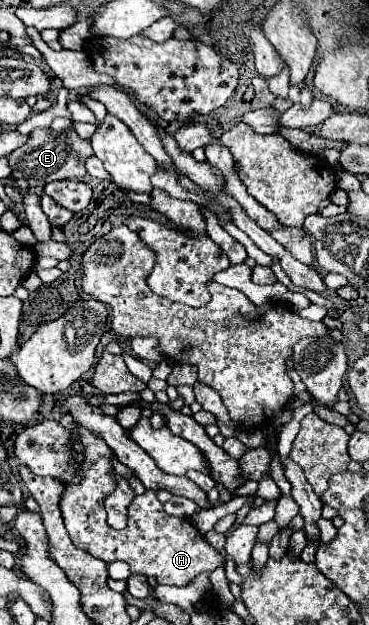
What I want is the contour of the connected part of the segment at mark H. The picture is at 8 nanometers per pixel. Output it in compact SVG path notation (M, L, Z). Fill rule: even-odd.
M79 426L79 440L75 448L83 452L83 464L79 484L67 484L61 500L61 512L65 518L67 532L73 544L103 562L123 560L131 566L131 574L143 574L145 578L155 578L157 584L187 586L201 572L211 574L215 568L225 564L225 558L205 542L205 538L193 528L189 518L173 518L165 514L163 504L157 500L153 490L147 490L129 506L129 522L123 530L113 530L107 524L107 514L103 508L103 498L115 488L115 478L111 476L113 452L103 440L93 436L87 428Z

